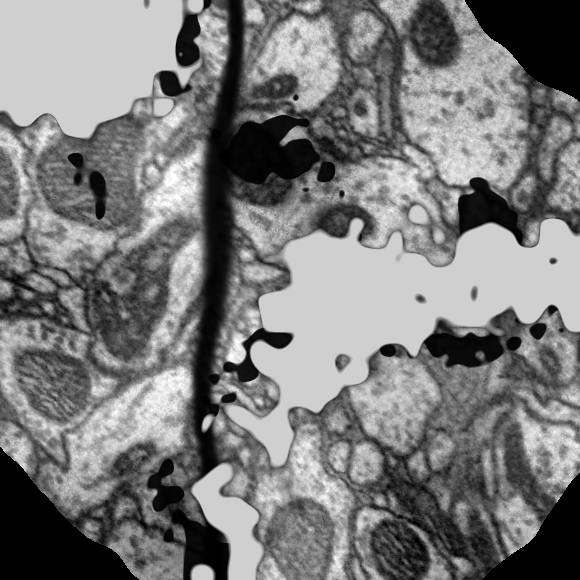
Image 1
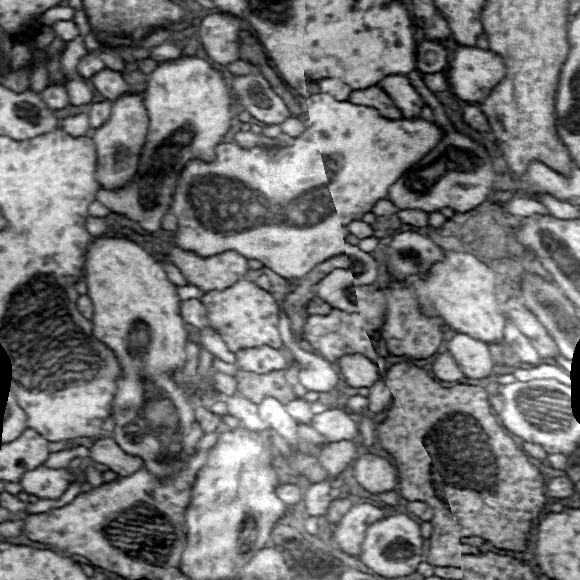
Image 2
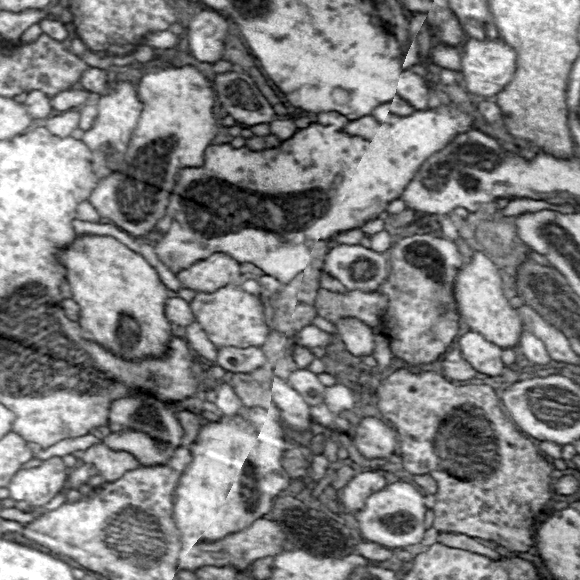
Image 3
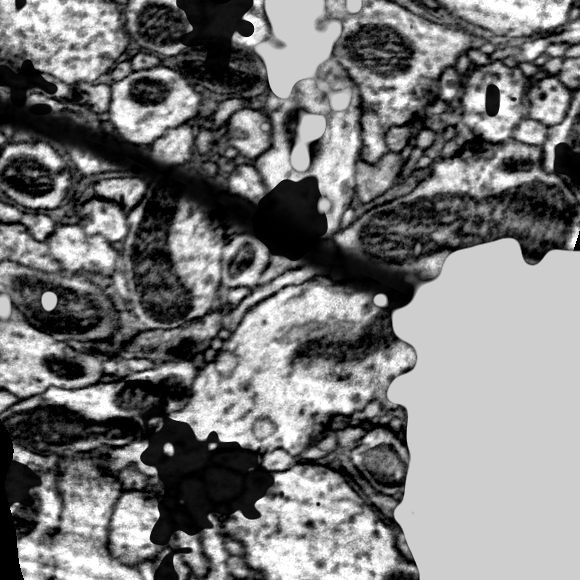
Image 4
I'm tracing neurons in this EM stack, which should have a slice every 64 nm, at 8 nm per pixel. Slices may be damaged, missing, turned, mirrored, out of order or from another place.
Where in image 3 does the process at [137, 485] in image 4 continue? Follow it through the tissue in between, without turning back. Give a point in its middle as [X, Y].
[488, 109]

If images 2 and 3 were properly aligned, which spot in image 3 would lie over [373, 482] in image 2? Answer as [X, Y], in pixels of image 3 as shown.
[377, 452]

